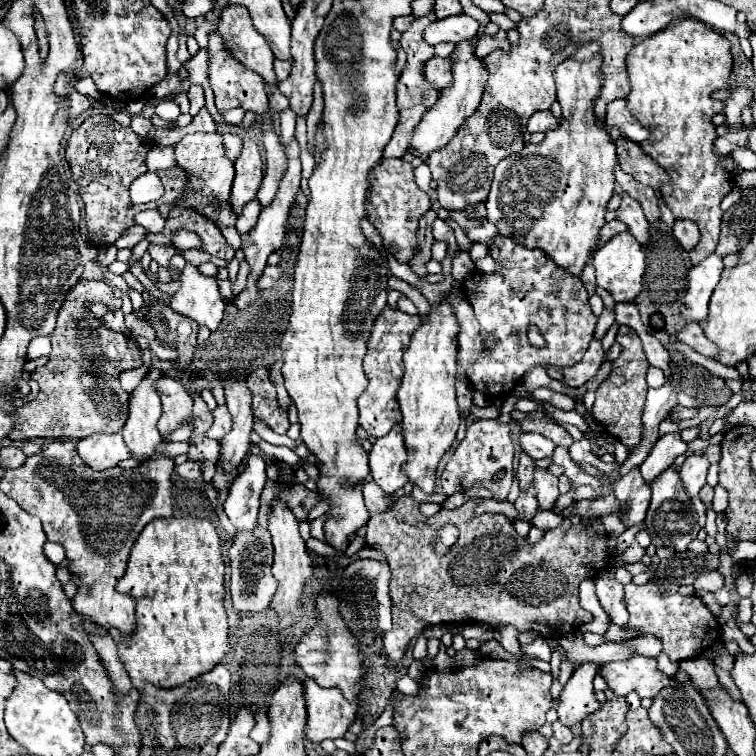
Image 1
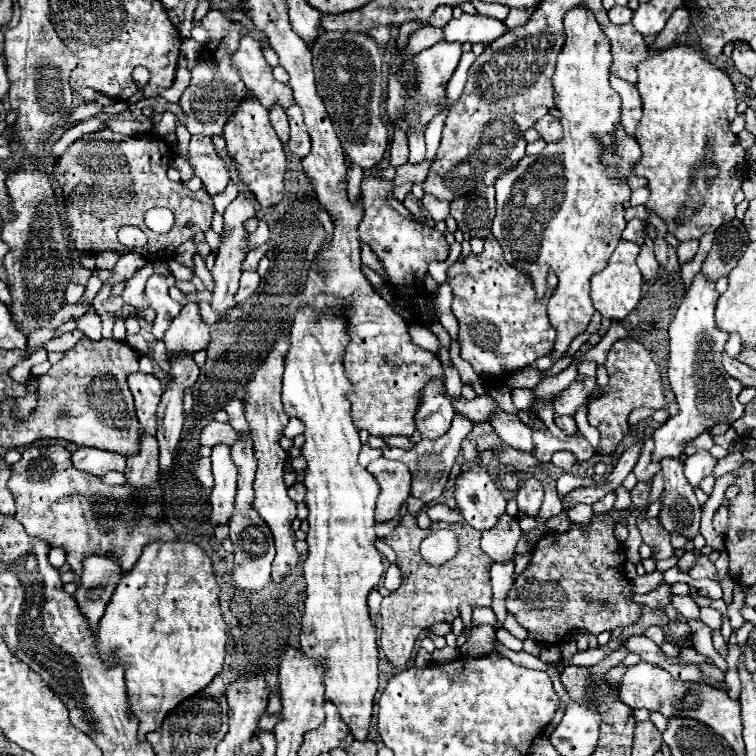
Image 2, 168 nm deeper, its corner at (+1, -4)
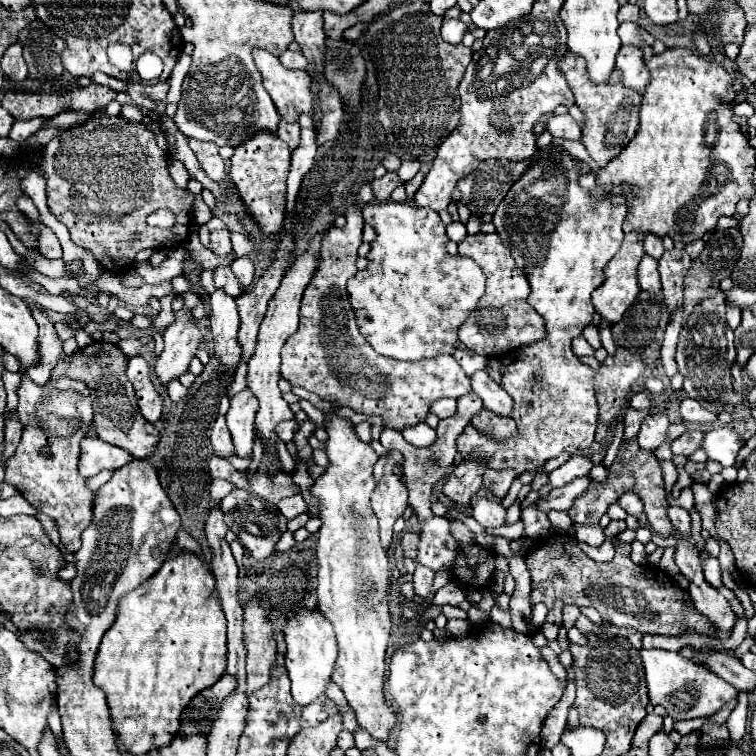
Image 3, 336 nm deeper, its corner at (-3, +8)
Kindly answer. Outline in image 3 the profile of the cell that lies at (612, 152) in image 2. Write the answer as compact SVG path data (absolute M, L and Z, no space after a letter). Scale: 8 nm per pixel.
M567 52L563 60L559 62L561 72L565 74L569 88L575 94L575 104L585 112L587 122L583 124L583 138L581 142L585 144L589 156L605 168L607 162L611 162L615 156L619 156L625 146L633 140L639 128L639 104L641 104L641 94L639 92L629 92L629 88L623 88L619 84L619 72L613 72L611 84L591 84L587 80L587 70L585 64L579 56L571 56Z

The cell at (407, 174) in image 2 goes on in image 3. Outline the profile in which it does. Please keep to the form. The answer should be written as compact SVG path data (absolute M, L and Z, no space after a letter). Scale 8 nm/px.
M387 172L383 178L375 178L375 180L371 182L373 192L375 192L375 200L387 200L389 194L391 194L397 186L401 186L401 184L403 184L403 182L401 182L401 178L399 178L399 172Z

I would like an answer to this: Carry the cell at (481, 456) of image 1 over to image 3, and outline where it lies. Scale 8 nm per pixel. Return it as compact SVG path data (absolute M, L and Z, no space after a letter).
M477 494L471 502L471 512L483 528L497 528L505 524L505 508L497 498Z

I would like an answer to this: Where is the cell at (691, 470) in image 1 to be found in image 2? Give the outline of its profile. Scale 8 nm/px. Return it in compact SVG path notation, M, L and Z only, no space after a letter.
M697 450L693 456L687 456L685 460L685 478L691 486L699 486L699 482L713 472L715 464L717 460L707 450Z

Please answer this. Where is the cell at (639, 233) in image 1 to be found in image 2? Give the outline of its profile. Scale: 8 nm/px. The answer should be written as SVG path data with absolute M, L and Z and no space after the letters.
M647 238L645 244L641 246L641 252L639 252L639 256L637 256L637 266L639 266L645 282L657 278L659 264L657 264L655 254L653 254L653 242L651 242L651 238Z

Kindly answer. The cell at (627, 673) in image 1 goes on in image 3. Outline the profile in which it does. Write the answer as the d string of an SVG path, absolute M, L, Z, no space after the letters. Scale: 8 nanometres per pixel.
M639 650L645 678L647 678L647 690L651 704L661 704L675 720L689 720L689 718L711 718L715 716L725 704L737 698L737 690L719 680L713 672L707 672L707 668L699 668L693 660L687 660L679 652L667 652L667 650Z

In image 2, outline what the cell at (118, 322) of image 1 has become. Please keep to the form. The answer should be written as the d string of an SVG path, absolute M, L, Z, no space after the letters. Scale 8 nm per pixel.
M89 310L83 318L77 320L77 328L89 336L91 340L99 340L101 338L101 318L95 310Z

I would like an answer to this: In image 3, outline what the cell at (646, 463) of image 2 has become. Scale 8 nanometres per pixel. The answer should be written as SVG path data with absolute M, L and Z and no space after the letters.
M649 414L641 424L637 442L643 450L653 452L667 440L667 430L669 430L669 420L665 414Z

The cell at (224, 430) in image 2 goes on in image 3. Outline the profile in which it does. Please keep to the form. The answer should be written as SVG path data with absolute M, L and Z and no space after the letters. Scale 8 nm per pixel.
M217 416L211 430L210 440L215 456L227 458L236 455L231 434L227 432L227 426L225 426L225 416Z

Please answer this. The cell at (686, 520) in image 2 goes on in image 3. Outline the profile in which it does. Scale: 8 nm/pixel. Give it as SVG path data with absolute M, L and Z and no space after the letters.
M687 430L679 438L671 442L671 450L675 456L689 456L699 448L699 440L703 438L703 432L699 430Z

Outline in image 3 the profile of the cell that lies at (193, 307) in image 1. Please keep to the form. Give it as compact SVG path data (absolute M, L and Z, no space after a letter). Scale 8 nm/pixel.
M183 308L175 312L175 322L167 326L163 338L165 350L155 362L155 372L161 384L167 386L171 378L179 378L183 372L187 372L189 362L195 358L195 352L203 342L203 332L197 326L197 320L193 318L191 310Z

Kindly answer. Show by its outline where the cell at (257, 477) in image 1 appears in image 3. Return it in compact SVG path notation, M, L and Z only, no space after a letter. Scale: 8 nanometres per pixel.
M243 390L231 398L231 408L227 412L227 426L233 436L235 454L241 458L253 458L253 442L255 442L255 412L259 404L251 392Z

